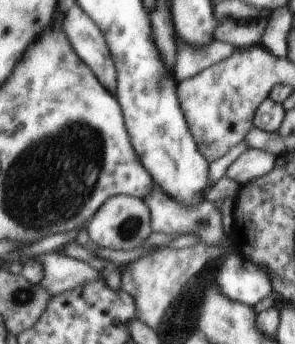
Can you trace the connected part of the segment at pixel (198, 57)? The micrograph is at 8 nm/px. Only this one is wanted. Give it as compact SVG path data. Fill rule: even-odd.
M179 38L175 40L175 48L177 48L175 64L173 64L175 80L185 80L189 76L195 76L199 70L215 62L221 62L235 51L234 47L223 42L209 42L209 46L193 48Z

